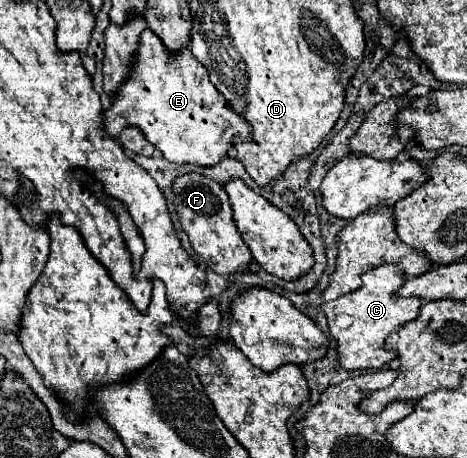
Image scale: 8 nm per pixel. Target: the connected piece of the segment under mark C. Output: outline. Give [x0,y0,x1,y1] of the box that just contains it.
[322,265,422,369]

